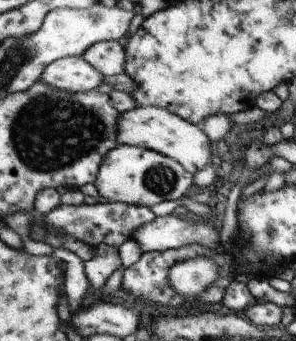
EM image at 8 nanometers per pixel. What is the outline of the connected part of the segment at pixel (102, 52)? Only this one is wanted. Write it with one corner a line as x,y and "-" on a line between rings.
118,40
96,43
82,56
106,77
121,75
125,72
126,47

